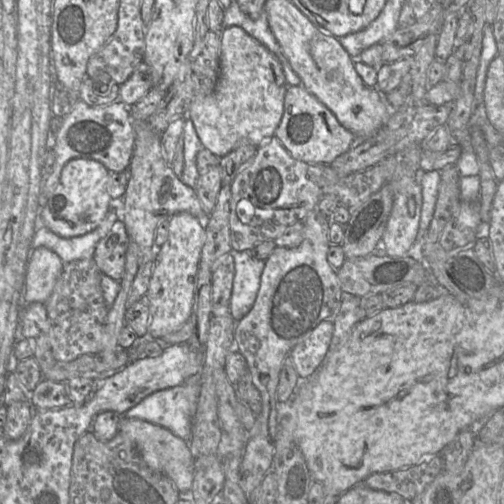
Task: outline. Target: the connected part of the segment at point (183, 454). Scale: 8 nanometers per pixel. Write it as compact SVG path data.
M124 416L120 418L119 432L133 442L152 470L169 477L181 495L189 494L195 473L195 461L189 449L189 442L177 437L164 427Z

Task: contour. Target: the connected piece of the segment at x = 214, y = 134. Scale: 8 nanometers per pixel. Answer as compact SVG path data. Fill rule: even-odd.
M241 27L222 29L220 42L220 71L213 92L203 99L192 99L187 117L191 119L203 147L221 158L241 144L260 146L274 137L284 111L287 82L277 57Z

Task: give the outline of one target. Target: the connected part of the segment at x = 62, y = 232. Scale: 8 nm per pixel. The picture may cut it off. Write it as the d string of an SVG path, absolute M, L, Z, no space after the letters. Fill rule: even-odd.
M86 158L68 161L57 186L47 195L46 204L39 207L43 224L64 238L80 236L97 228L107 215L112 200L106 189L109 175L110 171L99 161Z

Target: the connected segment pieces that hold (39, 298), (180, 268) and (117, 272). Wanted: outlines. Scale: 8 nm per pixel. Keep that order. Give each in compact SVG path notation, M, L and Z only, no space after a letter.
M31 246L25 276L25 305L33 302L45 303L51 296L63 267L64 262L54 251L44 246L35 249Z
M188 212L174 214L169 219L168 239L156 248L154 268L147 291L150 301L148 334L161 339L180 329L190 318L201 251L205 243L204 222Z
M116 220L109 232L98 242L93 255L102 274L121 281L129 242L130 237L124 222Z

